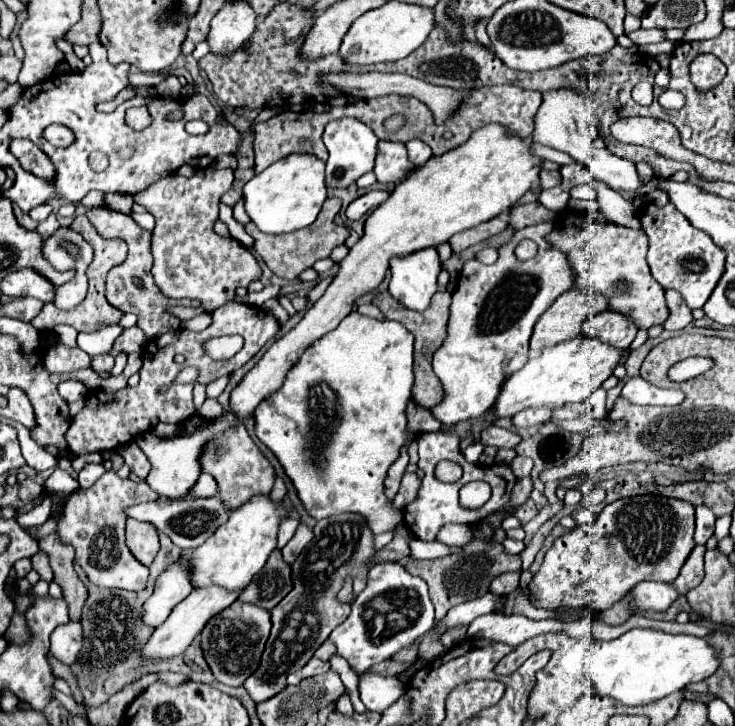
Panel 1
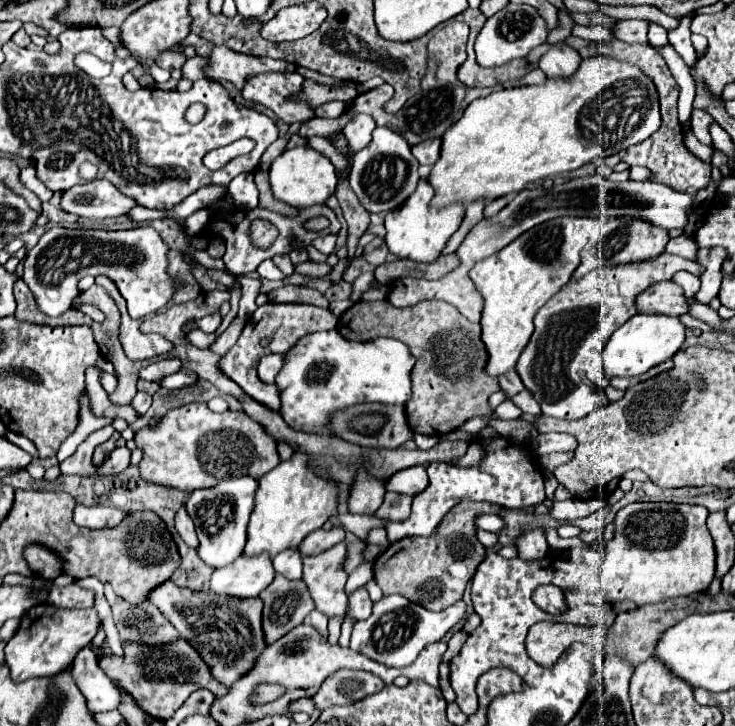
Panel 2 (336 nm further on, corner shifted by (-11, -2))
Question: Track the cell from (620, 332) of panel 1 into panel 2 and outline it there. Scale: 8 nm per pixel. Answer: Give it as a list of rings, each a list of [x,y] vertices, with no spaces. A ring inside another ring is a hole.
[[[661,281],[645,289],[637,297],[637,309],[641,313],[665,313],[665,315],[683,315],[687,313],[687,297],[683,289],[673,281]]]

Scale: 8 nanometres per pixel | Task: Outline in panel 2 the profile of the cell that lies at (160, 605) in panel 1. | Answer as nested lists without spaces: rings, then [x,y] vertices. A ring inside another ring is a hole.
[[[237,477],[221,481],[221,485],[211,489],[197,489],[195,493],[189,493],[185,509],[195,523],[195,531],[201,543],[197,553],[209,567],[223,567],[243,553],[247,541],[247,523],[255,505],[255,491],[257,481],[253,477]]]

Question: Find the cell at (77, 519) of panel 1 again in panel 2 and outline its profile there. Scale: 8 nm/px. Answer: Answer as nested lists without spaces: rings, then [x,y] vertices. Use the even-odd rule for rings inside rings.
[[[165,581],[149,593],[149,601],[171,621],[179,635],[201,653],[205,663],[211,667],[213,677],[225,687],[231,687],[239,677],[243,677],[267,647],[261,631],[263,601],[259,597],[235,599],[211,593],[211,589],[193,591],[177,587],[173,581]]]

